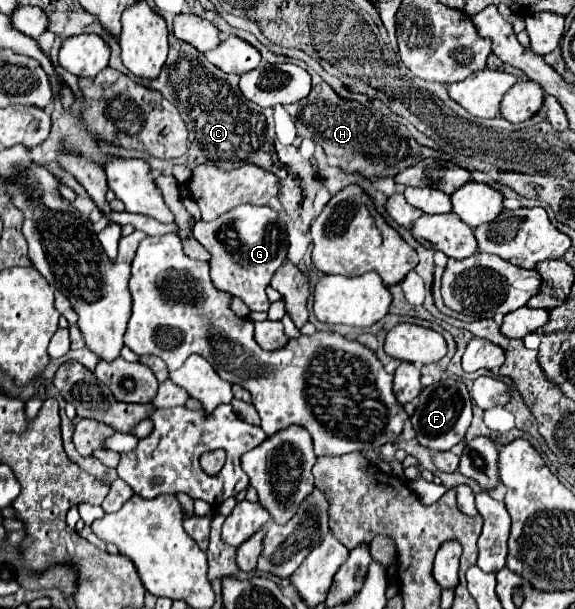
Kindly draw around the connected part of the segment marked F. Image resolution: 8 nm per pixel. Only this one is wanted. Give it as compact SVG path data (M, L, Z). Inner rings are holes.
M448 378L448 380L436 382L436 384L424 388L418 396L416 412L412 414L410 422L414 426L418 442L424 448L434 450L434 452L450 450L452 446L456 446L458 442L464 440L464 434L472 422L472 400L470 400L466 386L456 378Z

